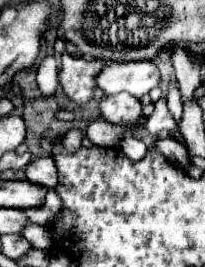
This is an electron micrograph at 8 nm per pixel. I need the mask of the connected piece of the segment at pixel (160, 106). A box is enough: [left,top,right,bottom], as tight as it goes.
[145,97,179,136]

